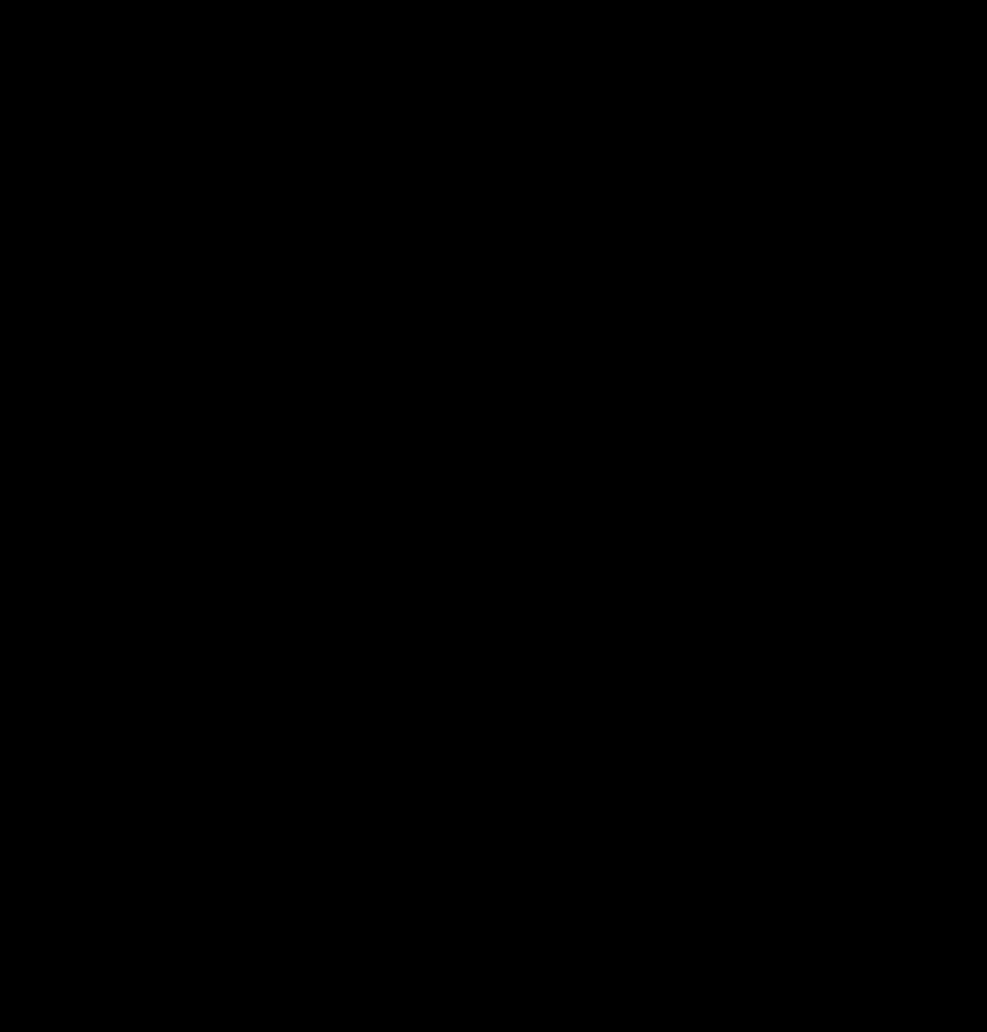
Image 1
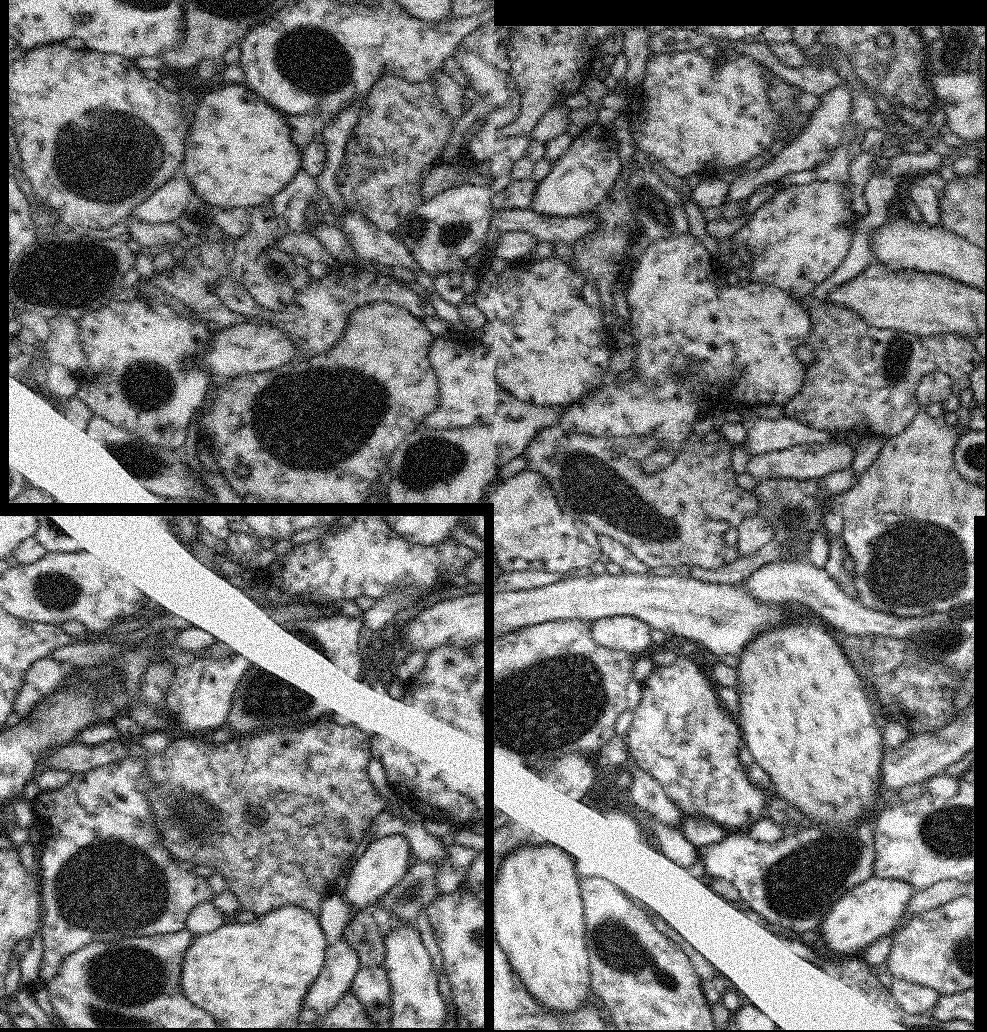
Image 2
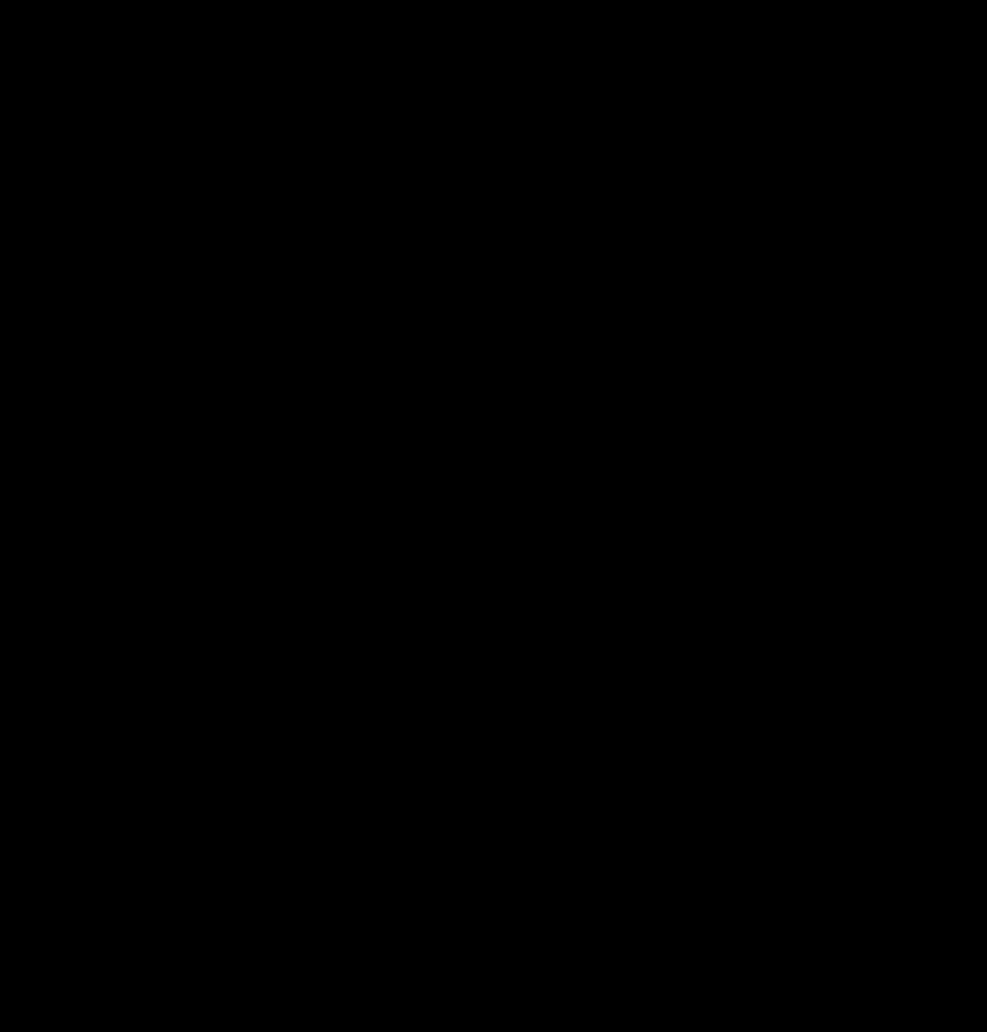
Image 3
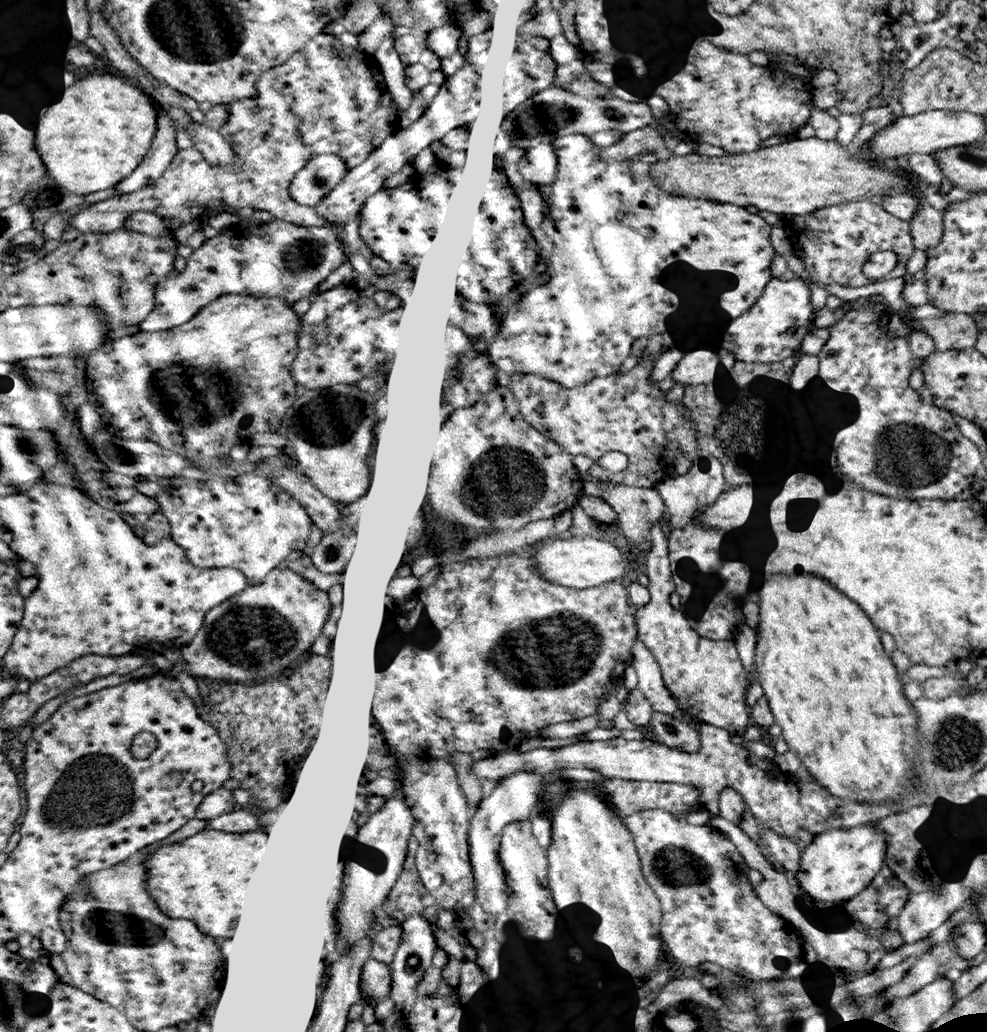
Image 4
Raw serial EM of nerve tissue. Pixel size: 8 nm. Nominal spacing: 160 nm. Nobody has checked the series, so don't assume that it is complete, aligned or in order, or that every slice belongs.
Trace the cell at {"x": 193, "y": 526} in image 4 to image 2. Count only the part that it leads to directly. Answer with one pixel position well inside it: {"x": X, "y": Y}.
{"x": 368, "y": 559}

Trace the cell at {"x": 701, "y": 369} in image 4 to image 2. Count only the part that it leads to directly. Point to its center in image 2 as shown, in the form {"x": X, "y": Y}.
{"x": 812, "y": 461}

